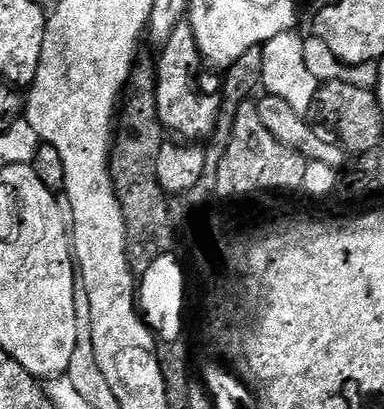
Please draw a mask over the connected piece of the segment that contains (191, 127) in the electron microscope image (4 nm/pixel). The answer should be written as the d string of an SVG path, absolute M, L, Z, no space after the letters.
M187 22L174 29L174 37L160 51L160 64L156 67L156 111L155 118L163 125L165 132L177 135L177 140L192 141L188 139L207 140L218 121L217 96L203 95L196 88L196 78L200 75L202 60L198 41L192 36L191 26Z

